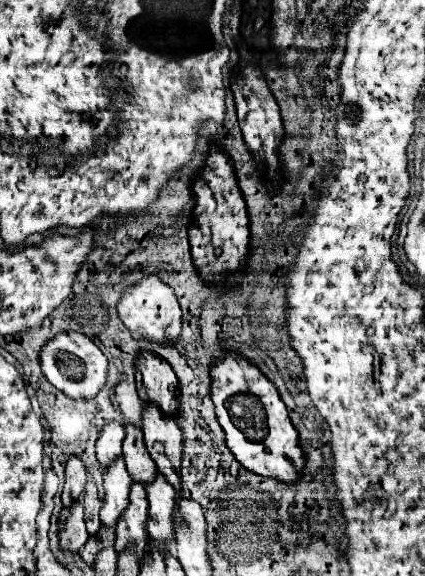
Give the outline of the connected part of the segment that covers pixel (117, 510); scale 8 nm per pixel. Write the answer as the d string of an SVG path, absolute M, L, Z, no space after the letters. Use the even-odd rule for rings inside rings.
M123 456L115 458L111 466L105 470L105 498L103 498L103 508L101 508L101 522L105 526L115 528L117 518L129 504L129 486L131 486L131 476L127 474Z

